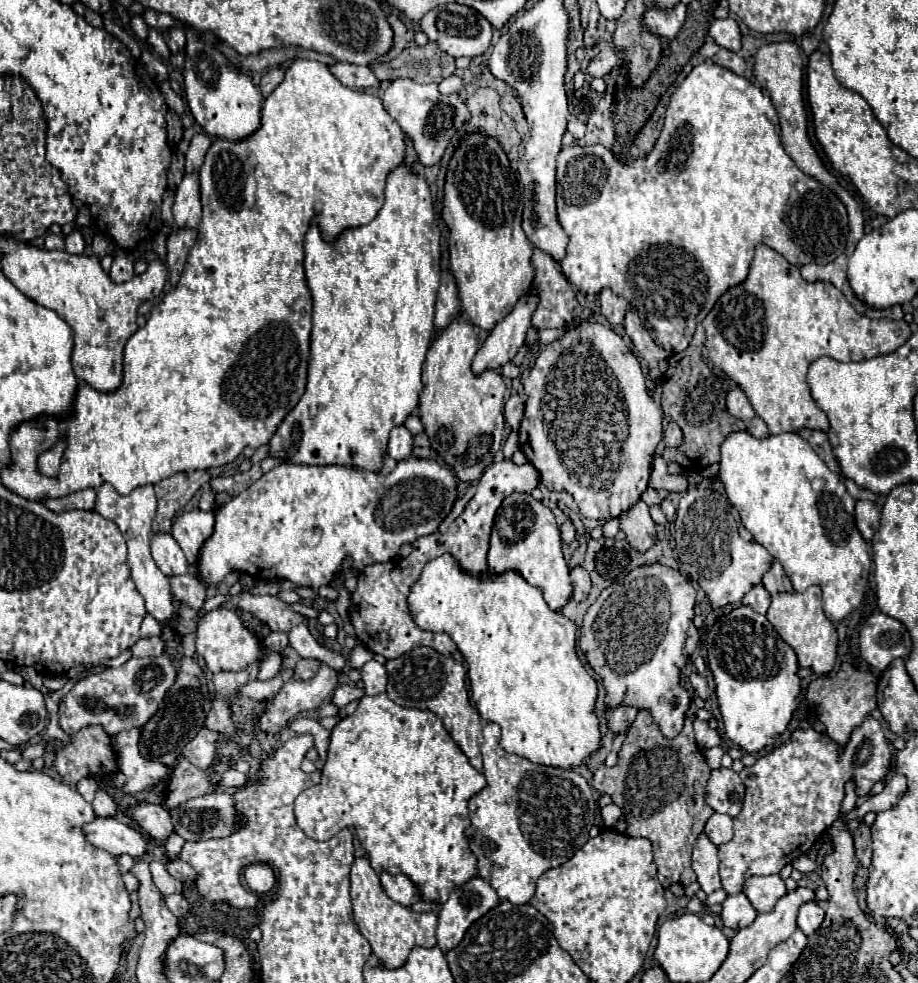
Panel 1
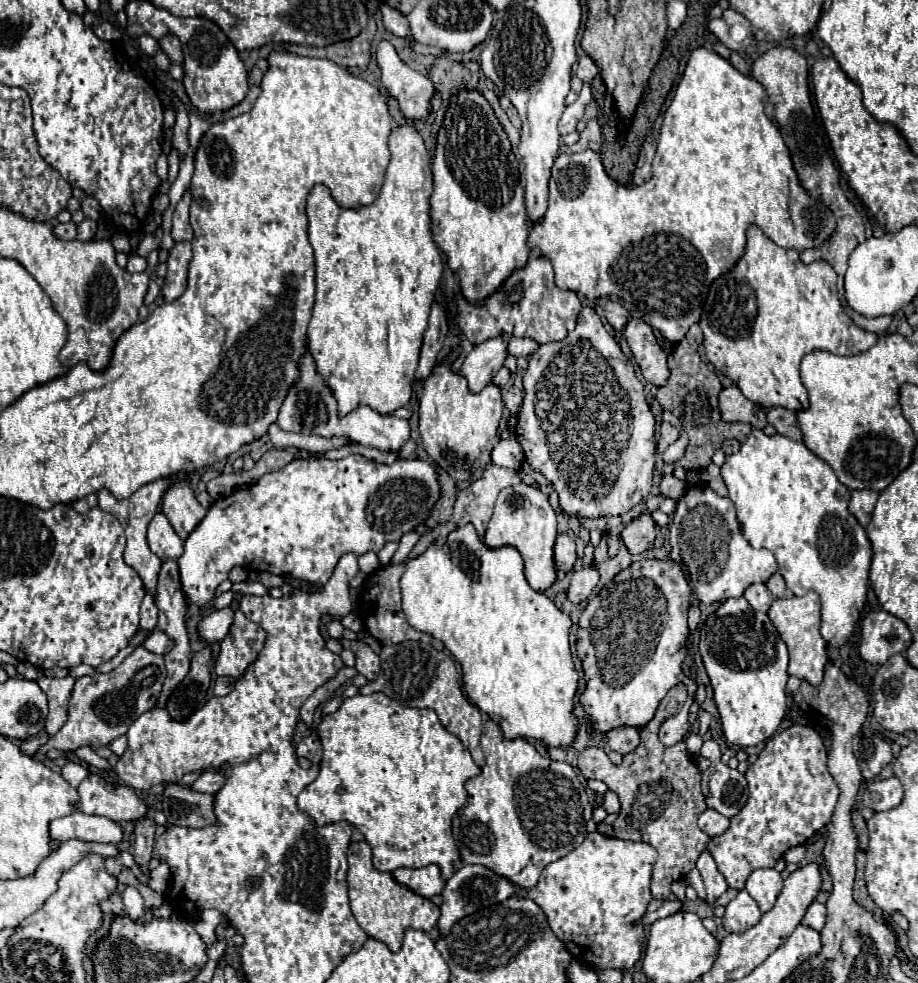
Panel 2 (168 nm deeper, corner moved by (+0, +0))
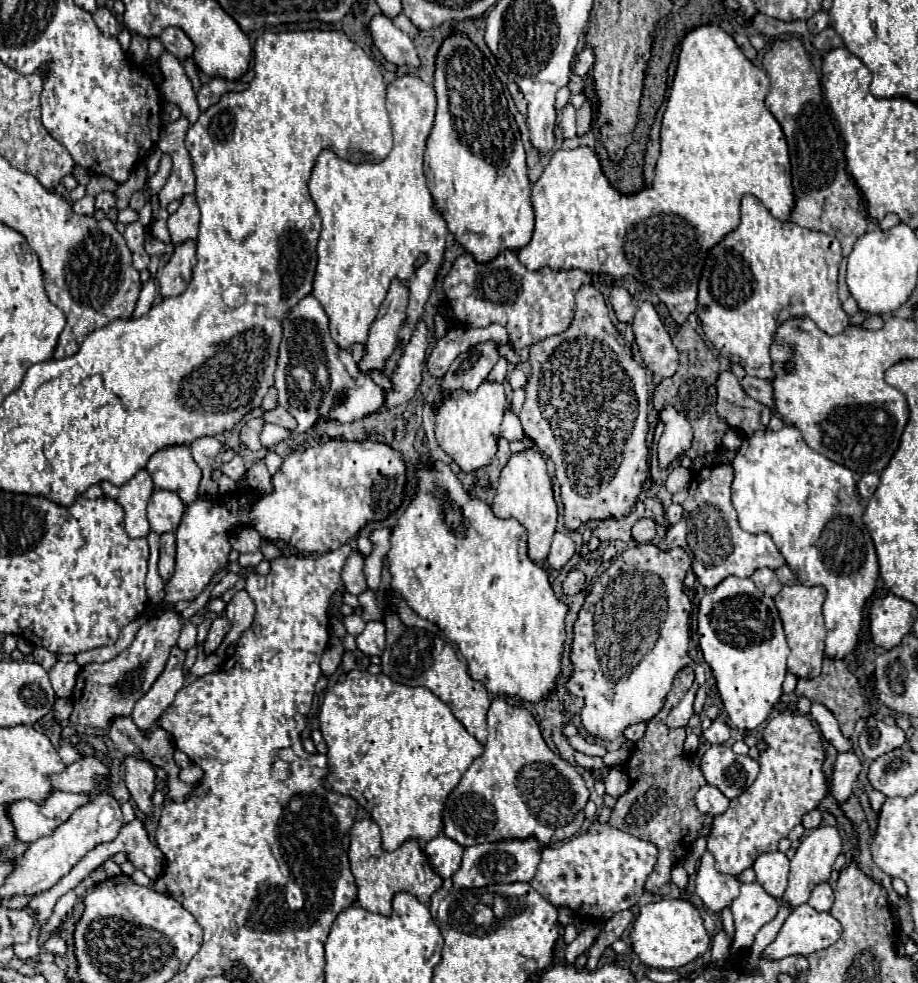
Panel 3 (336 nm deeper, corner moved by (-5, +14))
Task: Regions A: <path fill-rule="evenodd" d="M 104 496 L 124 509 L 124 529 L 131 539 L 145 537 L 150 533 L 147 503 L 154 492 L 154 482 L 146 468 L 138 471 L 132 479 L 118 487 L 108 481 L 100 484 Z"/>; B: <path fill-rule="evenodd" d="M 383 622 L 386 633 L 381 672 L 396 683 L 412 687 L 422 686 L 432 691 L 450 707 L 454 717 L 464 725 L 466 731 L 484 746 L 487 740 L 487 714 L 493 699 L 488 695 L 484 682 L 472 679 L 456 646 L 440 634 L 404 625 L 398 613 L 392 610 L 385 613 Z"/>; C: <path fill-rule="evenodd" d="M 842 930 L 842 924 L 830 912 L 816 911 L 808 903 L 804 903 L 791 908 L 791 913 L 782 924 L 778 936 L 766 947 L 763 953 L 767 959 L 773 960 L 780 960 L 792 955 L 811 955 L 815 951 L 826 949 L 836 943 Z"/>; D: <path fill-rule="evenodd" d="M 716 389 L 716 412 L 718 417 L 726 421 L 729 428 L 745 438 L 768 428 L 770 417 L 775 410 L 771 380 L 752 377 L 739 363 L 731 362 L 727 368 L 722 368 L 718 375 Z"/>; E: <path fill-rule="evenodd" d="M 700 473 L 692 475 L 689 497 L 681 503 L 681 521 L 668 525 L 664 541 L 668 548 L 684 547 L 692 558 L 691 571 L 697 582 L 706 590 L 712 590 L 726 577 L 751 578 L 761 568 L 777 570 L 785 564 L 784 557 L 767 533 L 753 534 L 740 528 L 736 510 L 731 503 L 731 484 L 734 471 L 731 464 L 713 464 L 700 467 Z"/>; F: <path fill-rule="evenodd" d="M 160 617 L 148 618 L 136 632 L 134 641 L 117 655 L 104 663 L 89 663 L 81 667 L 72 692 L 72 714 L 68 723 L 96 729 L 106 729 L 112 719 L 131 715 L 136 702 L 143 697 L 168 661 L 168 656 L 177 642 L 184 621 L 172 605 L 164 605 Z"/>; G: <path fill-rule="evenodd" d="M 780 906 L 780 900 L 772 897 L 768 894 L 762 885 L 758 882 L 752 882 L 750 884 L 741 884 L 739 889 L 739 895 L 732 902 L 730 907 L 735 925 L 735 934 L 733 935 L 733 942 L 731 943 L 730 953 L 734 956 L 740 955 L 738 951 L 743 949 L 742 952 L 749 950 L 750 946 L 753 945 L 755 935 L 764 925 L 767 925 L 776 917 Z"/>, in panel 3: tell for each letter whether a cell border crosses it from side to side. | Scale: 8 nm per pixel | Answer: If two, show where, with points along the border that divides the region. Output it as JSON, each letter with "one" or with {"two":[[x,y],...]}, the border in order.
{"A":"one","B":"one","C":"one","D":{"two":[[727,367],[735,376],[739,385],[750,396],[766,404],[773,411]]},"E":"one","F":"one","G":"one"}

